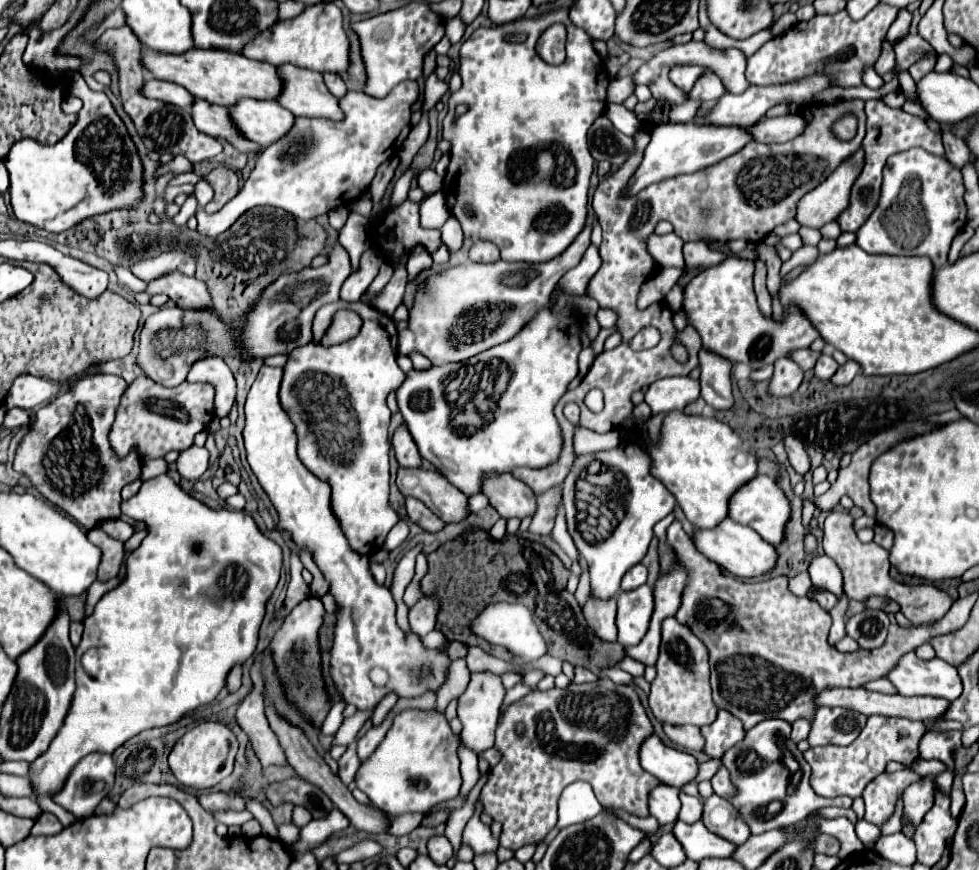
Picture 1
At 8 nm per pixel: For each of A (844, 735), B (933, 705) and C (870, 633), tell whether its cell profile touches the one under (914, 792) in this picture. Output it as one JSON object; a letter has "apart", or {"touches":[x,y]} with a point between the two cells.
{"A":"apart","B":"apart","C":"apart"}

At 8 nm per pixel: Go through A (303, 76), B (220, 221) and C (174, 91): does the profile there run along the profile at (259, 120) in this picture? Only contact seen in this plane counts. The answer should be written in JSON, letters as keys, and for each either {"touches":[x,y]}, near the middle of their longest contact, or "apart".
{"A":{"touches":[286,108]},"B":{"touches":[284,136]},"C":"apart"}

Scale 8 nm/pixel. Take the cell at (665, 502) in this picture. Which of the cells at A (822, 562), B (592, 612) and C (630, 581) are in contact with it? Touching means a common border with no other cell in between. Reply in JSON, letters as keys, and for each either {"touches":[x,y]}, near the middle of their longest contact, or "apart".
{"A":"apart","B":{"touches":[602,598]},"C":{"touches":[625,573]}}

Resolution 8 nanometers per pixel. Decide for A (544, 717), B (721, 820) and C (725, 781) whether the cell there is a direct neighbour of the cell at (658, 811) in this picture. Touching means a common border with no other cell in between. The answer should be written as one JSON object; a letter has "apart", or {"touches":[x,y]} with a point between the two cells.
{"A":{"touches":[648,798]},"B":"apart","C":"apart"}

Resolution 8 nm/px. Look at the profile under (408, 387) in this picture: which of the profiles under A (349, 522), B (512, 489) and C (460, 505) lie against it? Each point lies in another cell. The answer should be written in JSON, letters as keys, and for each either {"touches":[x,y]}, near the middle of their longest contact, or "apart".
{"A":{"touches":[401,383]},"B":{"touches":[493,474]},"C":{"touches":[452,483]}}

